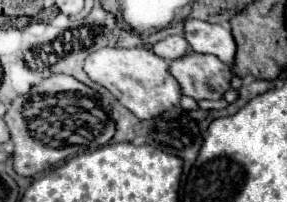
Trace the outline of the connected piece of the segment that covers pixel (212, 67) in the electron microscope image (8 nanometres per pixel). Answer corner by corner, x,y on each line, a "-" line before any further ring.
191,52
171,62
171,74
181,84
185,96
199,100
219,100
231,88
231,66
209,54

